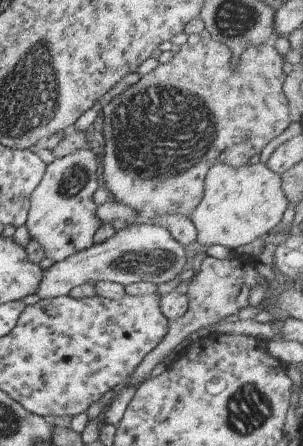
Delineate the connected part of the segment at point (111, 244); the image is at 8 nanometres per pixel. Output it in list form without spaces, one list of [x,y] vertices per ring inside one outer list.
[[[139,221],[130,223],[124,228],[115,231],[103,242],[92,243],[86,249],[53,263],[45,270],[35,294],[41,299],[53,299],[68,295],[72,288],[79,287],[85,283],[93,282],[94,284],[97,281],[111,281],[112,283],[119,283],[123,287],[128,284],[141,282],[151,282],[158,285],[162,282],[173,280],[186,266],[185,250],[165,227],[159,226],[159,224]]]

